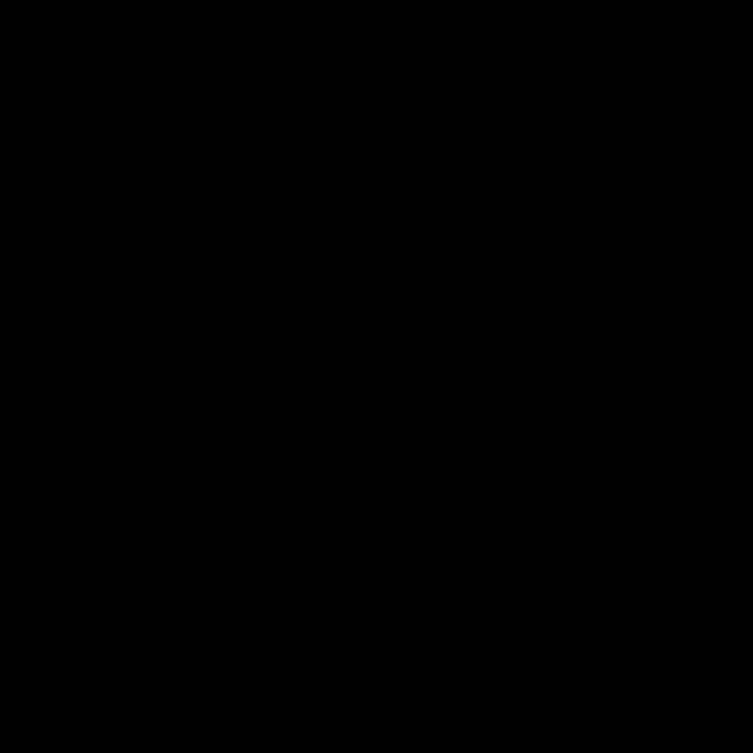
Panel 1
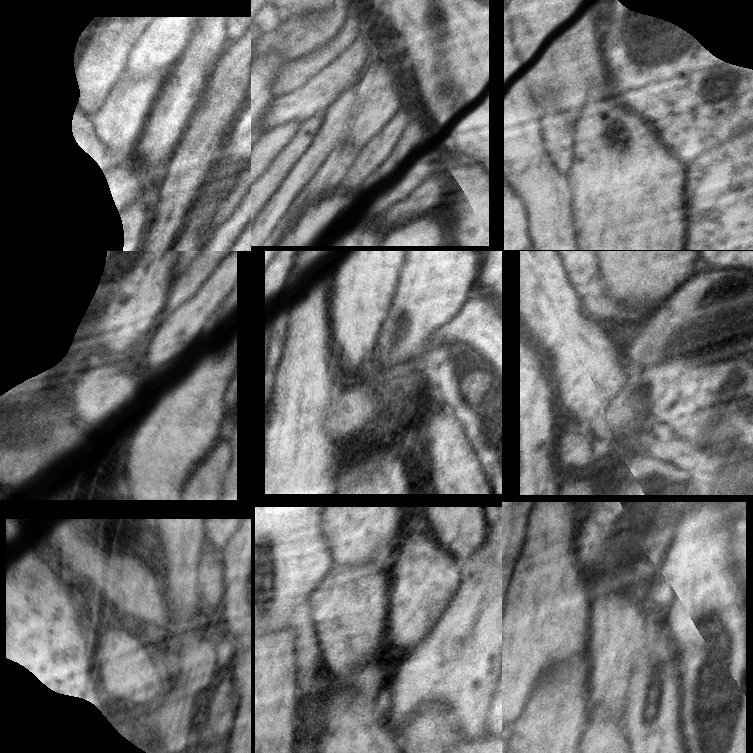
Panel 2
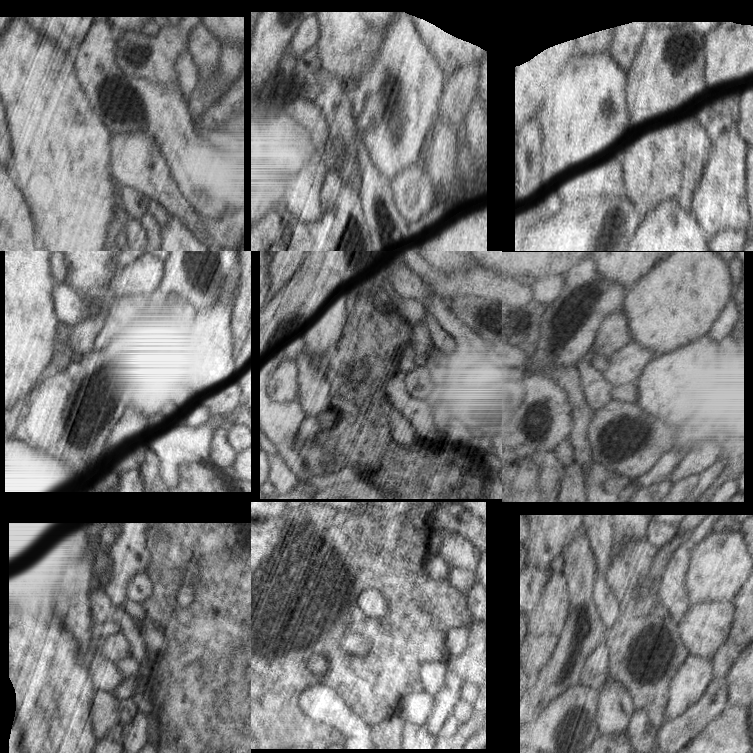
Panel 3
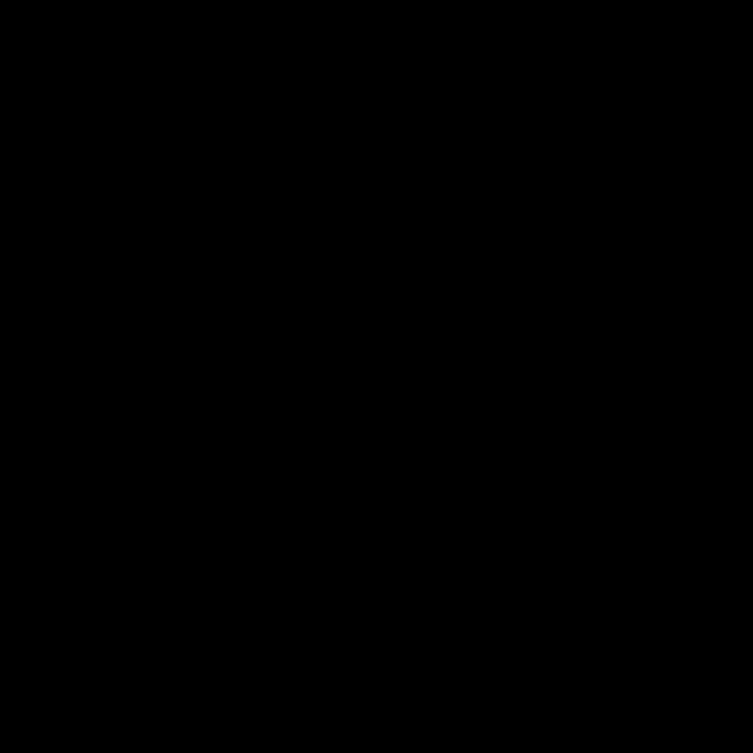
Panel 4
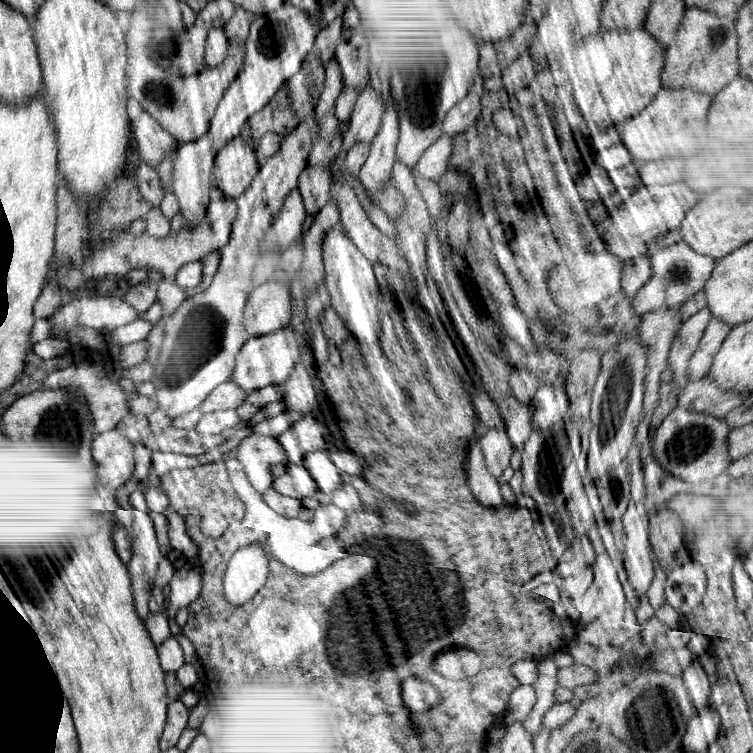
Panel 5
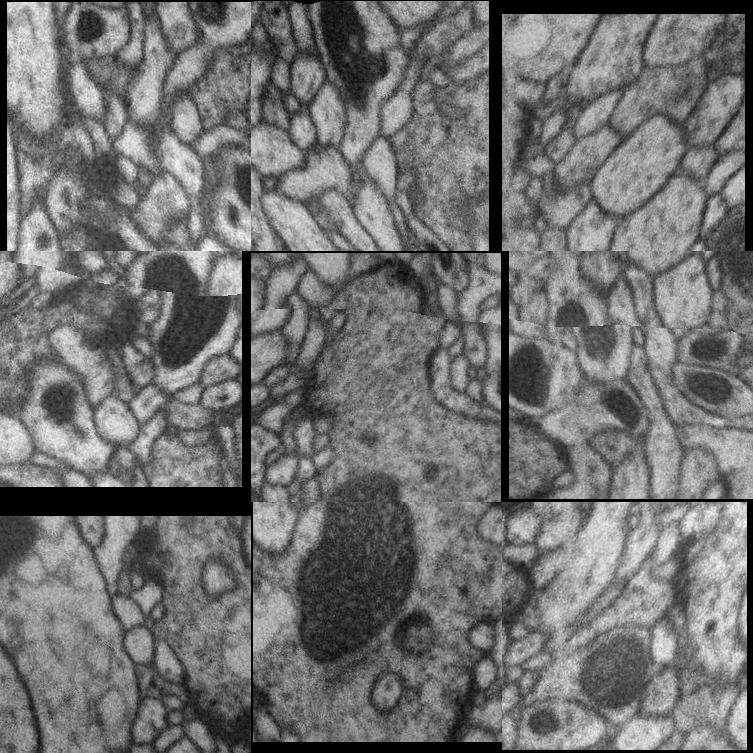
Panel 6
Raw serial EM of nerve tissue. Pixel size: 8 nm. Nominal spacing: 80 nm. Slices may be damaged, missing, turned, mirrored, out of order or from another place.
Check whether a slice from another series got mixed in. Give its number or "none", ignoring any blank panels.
2

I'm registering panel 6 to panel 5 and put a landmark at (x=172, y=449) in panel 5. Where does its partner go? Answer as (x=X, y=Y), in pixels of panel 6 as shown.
(x=172, y=418)

